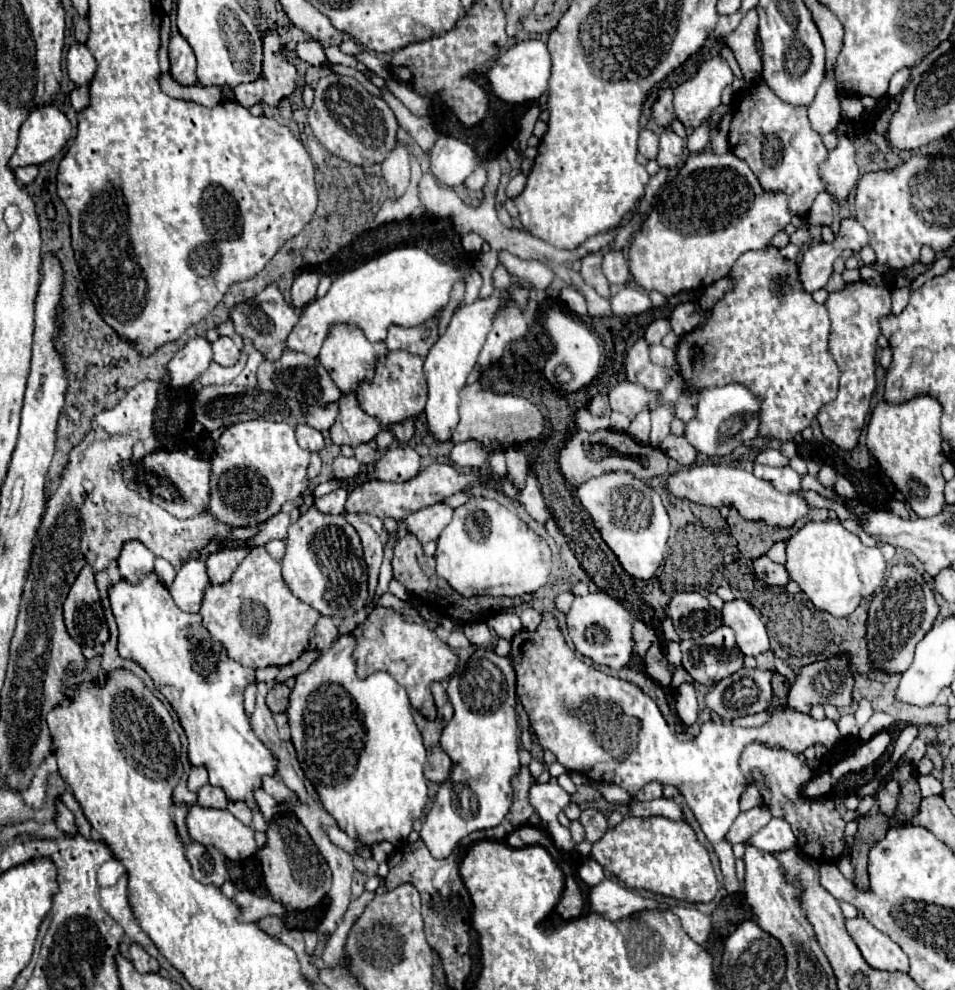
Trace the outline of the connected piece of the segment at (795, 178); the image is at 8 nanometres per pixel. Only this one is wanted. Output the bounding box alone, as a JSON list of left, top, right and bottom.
[729,82,827,216]

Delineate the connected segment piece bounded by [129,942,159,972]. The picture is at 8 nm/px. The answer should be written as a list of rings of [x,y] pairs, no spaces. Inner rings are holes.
[[[135,942],[129,944],[129,954],[131,954],[131,962],[137,966],[137,970],[141,970],[141,972],[149,972],[149,970],[157,972],[157,970],[159,970],[157,960],[151,958],[151,956],[149,956],[141,946],[137,946]]]

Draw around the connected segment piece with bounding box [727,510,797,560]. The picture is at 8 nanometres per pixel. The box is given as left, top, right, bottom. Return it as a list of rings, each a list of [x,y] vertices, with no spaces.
[[[737,510],[729,512],[727,522],[731,526],[731,536],[737,540],[739,552],[751,560],[767,554],[775,542],[789,540],[797,530],[797,526],[779,528],[757,520],[745,520]]]

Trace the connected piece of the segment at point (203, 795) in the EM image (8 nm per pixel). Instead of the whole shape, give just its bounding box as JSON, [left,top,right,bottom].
[197,784,227,808]

